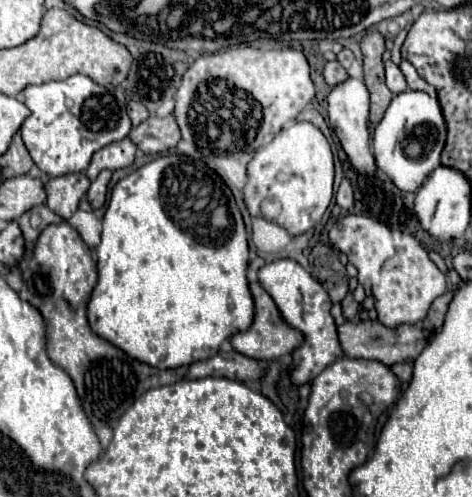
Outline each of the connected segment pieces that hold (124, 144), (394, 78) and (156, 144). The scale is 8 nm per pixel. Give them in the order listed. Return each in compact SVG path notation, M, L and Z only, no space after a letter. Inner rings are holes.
M121 139L117 143L111 143L93 155L85 175L93 181L99 175L99 171L103 171L103 169L115 171L115 169L129 167L135 161L135 151L137 151L137 147L129 139Z
M385 61L385 73L387 73L387 87L393 95L403 93L409 85L405 83L405 75L401 75L401 69L393 61Z
M151 115L141 125L131 129L129 139L145 155L159 155L159 153L165 153L165 151L177 147L177 143L181 141L181 135L179 135L179 127L177 127L173 115L167 115L163 119Z

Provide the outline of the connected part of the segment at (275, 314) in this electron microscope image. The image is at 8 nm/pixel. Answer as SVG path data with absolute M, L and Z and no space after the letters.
M251 283L249 287L251 287L253 299L255 299L255 319L253 319L253 325L247 331L235 333L231 337L233 347L243 355L253 357L253 359L261 359L261 361L271 361L271 359L277 359L281 355L291 355L303 343L301 331L297 331L295 327L289 327L289 323L285 323L285 319L281 319L277 305L273 303L269 293L259 283Z

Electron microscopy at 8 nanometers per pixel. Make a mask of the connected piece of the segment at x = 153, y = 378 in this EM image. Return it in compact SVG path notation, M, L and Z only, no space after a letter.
M67 223L45 227L35 243L27 269L23 269L23 287L19 297L41 311L47 325L49 359L69 373L91 425L101 429L111 427L111 415L115 415L117 425L117 419L121 419L133 399L141 397L149 387L161 385L165 377L159 369L131 359L91 331L87 323L87 303L95 285L97 265L91 257L91 249L83 243L77 229Z

